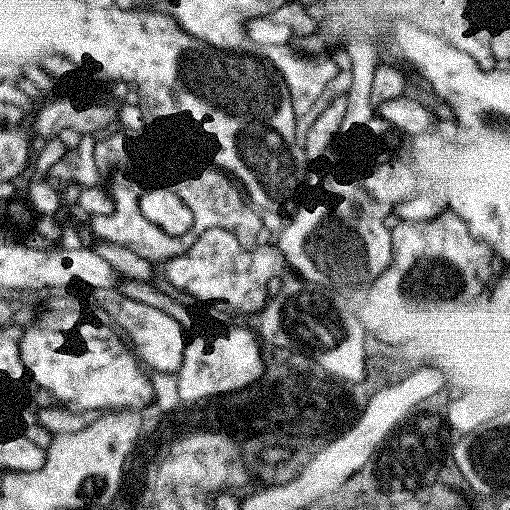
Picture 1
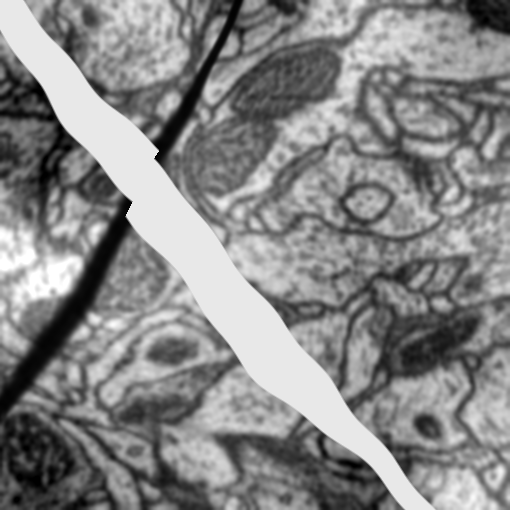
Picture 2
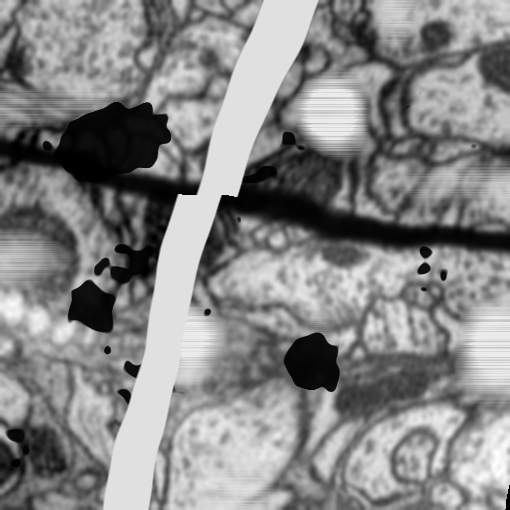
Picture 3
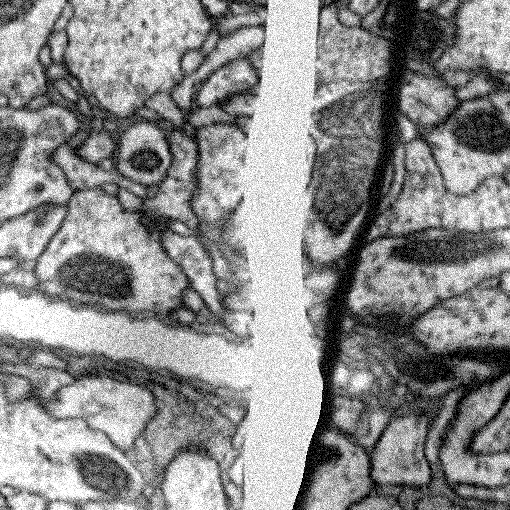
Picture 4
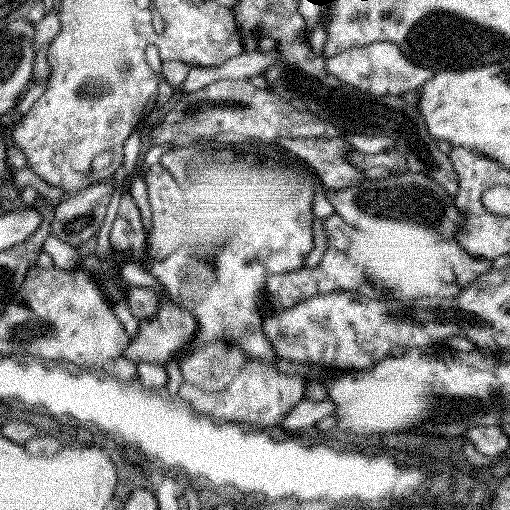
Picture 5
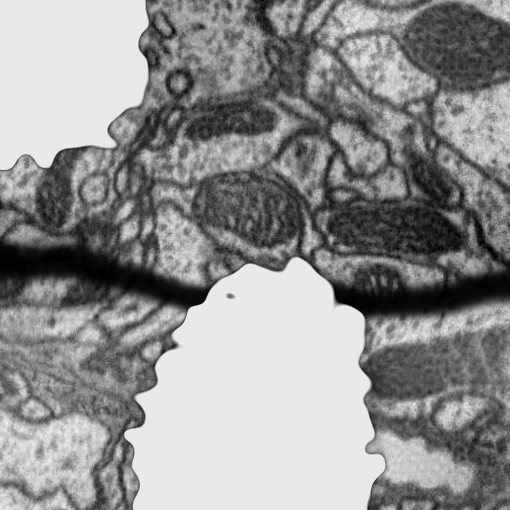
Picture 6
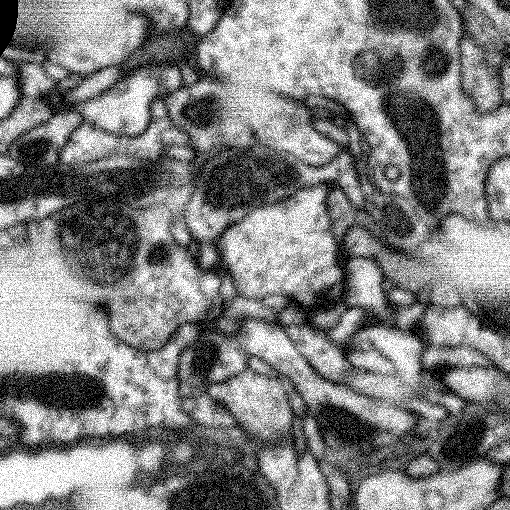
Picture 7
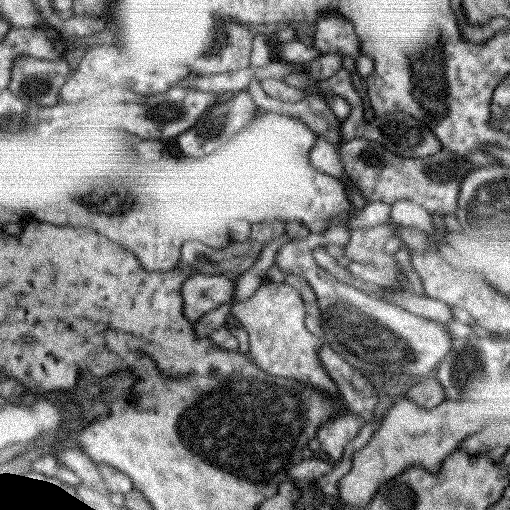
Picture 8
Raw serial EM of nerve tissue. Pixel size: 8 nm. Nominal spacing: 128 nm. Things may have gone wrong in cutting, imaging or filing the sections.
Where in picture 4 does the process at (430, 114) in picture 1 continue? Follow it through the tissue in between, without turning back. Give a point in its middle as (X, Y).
(101, 145)

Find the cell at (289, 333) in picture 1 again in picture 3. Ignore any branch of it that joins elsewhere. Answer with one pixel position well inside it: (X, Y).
(89, 418)

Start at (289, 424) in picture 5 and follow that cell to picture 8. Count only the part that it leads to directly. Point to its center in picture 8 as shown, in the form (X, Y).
(222, 338)

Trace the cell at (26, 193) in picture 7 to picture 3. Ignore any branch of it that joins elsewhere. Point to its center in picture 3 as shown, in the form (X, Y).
(424, 208)

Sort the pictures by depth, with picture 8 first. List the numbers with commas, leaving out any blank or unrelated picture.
8, 7, 6, 5, 4, 3, 2, 1

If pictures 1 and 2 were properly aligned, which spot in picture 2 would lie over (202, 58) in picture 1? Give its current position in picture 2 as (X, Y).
(308, 53)

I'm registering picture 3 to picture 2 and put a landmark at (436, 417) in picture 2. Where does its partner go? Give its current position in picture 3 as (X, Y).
(426, 447)

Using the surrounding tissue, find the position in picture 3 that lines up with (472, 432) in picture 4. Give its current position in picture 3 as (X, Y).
(388, 464)

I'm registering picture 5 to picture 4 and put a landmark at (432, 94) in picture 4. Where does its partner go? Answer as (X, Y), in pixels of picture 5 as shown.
(368, 170)

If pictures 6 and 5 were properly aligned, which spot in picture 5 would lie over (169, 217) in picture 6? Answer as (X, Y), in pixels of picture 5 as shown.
(163, 179)

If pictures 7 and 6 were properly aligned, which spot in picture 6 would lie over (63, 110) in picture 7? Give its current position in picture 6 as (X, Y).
(417, 146)

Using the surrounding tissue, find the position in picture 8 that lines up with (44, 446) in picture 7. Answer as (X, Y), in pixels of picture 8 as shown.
(61, 385)

